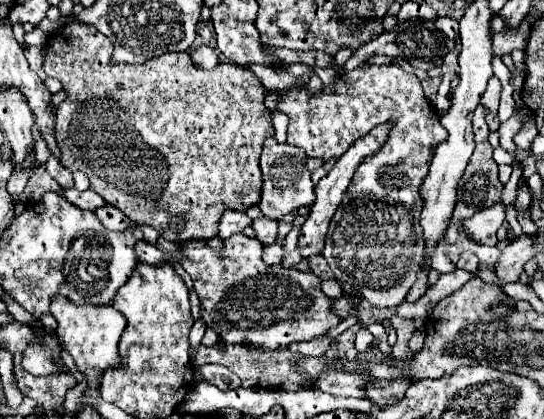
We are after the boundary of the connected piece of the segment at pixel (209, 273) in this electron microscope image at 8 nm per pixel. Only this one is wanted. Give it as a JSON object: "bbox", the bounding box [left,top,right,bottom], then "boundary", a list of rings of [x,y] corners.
{"bbox":[171,233,341,349],"boundary":[[[243,233],[225,239],[225,249],[219,255],[211,251],[207,245],[195,249],[179,249],[171,253],[171,257],[179,265],[183,265],[183,269],[193,279],[195,293],[199,295],[203,309],[211,315],[213,323],[219,327],[219,337],[223,341],[245,343],[251,347],[259,345],[261,349],[277,349],[293,341],[309,341],[323,337],[329,329],[341,323],[341,317],[333,311],[333,299],[321,291],[321,279],[317,275],[303,273],[297,269],[285,269],[281,265],[269,267],[263,263],[261,253],[263,245],[253,237],[245,237]]]}

